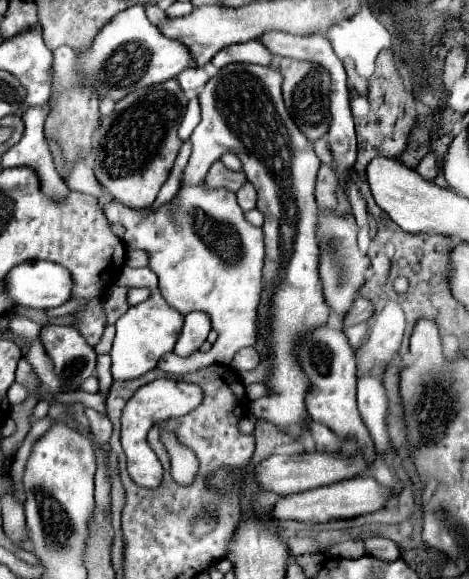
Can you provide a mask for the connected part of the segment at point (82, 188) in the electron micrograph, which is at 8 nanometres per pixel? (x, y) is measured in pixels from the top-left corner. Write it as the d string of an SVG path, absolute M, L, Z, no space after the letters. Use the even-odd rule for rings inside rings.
M77 158L73 170L71 170L69 178L67 178L67 186L69 186L71 190L83 192L83 194L91 194L91 196L95 196L95 198L101 196L101 186L97 184L93 170L85 164L83 158Z

